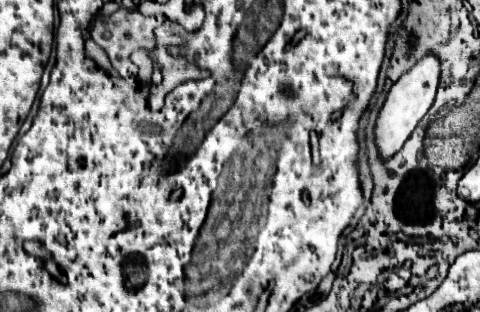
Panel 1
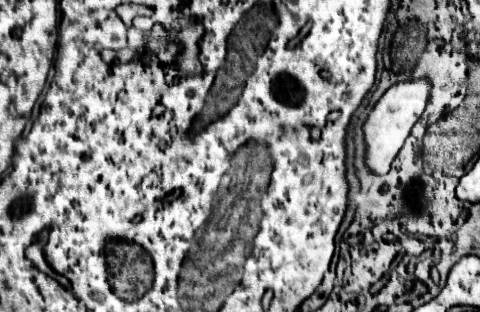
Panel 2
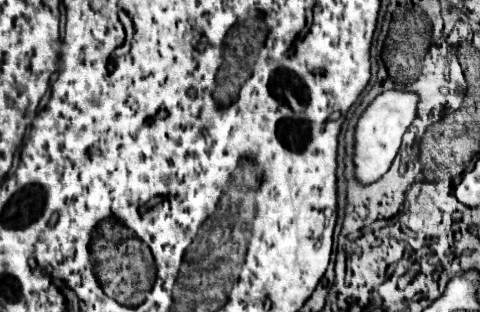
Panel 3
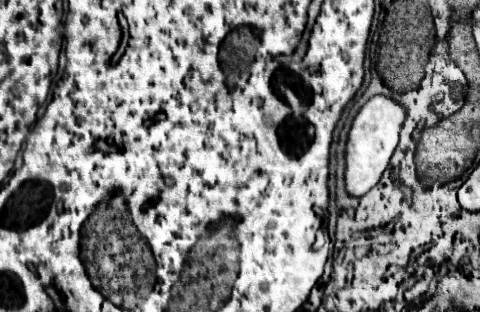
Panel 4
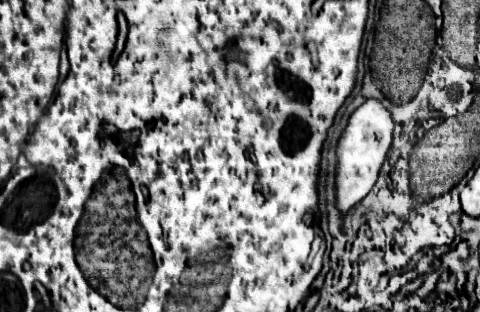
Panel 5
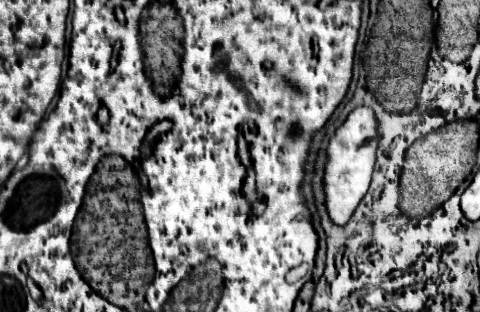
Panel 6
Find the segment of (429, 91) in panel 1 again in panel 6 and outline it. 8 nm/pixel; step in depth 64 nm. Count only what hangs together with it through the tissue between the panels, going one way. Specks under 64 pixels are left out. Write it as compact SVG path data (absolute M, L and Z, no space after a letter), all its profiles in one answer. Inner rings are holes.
M360 106L352 110L346 122L336 130L328 146L328 166L326 166L326 208L334 224L344 226L352 212L356 210L362 196L368 192L372 182L372 172L376 166L376 152L380 144L380 122L370 106Z

